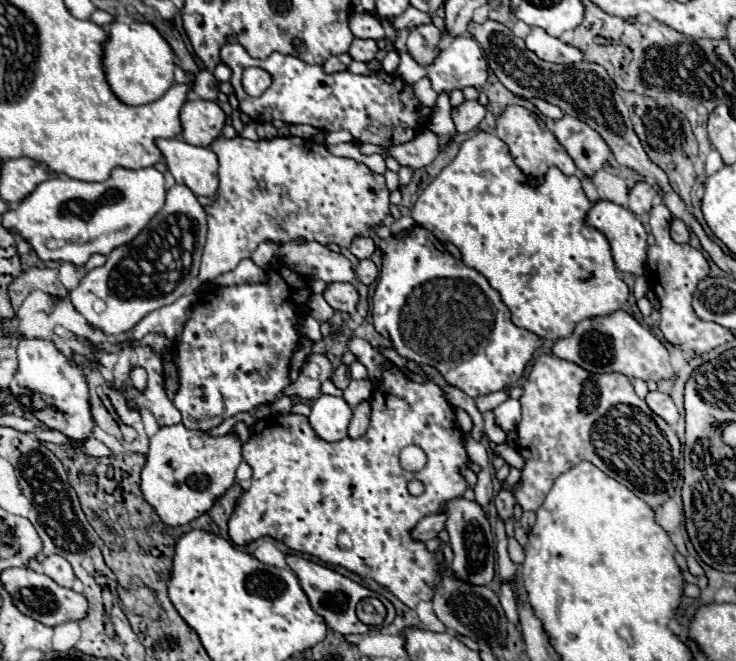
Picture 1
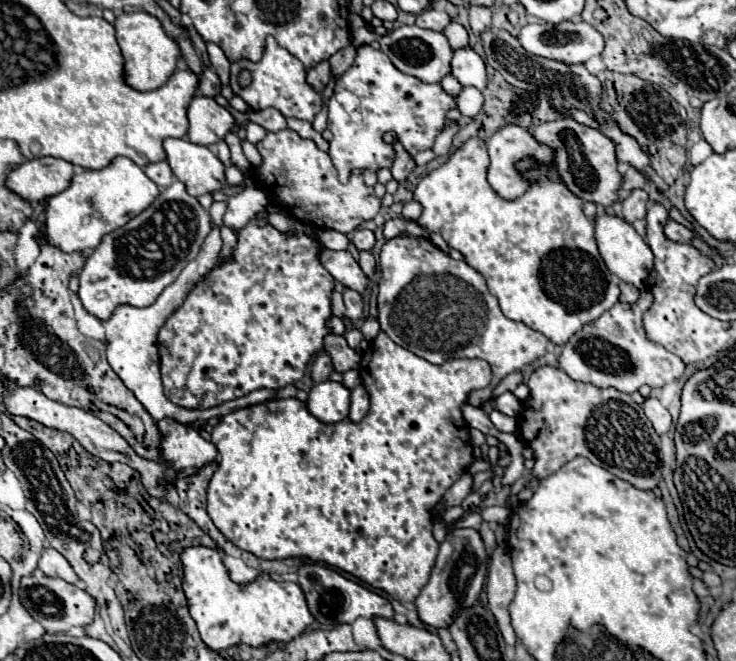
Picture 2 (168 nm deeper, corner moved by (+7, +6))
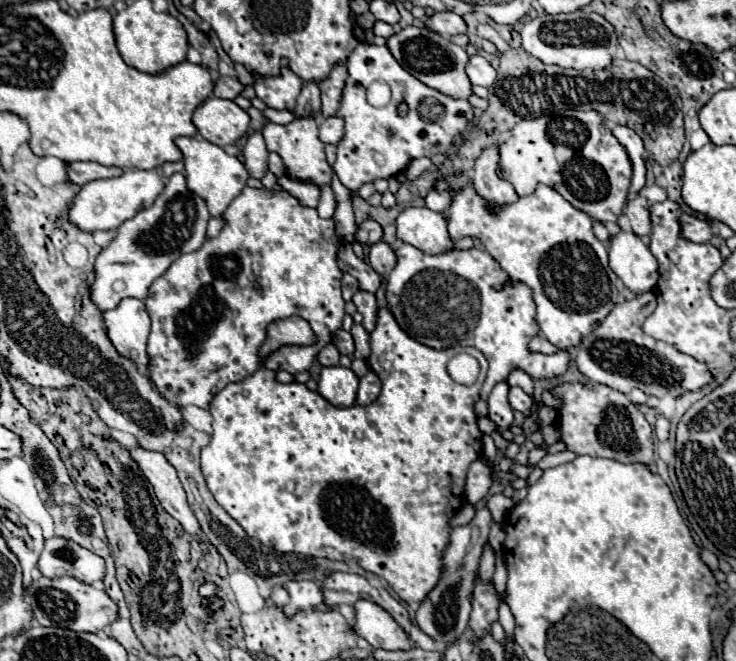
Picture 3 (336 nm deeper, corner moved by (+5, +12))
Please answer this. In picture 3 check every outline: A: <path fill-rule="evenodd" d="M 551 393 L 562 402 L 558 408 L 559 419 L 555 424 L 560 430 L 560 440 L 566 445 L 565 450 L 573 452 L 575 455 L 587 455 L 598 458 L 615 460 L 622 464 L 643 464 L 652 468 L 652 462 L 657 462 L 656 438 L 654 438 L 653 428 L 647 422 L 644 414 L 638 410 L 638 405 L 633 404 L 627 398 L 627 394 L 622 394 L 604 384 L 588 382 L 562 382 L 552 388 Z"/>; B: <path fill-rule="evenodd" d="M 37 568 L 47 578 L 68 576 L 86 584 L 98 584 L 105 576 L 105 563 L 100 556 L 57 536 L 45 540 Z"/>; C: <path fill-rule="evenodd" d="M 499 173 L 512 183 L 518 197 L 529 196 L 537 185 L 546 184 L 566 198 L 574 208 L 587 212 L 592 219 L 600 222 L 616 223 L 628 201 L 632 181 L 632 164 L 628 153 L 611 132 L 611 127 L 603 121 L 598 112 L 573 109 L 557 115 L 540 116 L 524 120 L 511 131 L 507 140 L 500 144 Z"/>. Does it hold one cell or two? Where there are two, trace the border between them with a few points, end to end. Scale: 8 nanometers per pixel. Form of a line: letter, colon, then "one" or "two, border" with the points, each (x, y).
A: one
B: one
C: one

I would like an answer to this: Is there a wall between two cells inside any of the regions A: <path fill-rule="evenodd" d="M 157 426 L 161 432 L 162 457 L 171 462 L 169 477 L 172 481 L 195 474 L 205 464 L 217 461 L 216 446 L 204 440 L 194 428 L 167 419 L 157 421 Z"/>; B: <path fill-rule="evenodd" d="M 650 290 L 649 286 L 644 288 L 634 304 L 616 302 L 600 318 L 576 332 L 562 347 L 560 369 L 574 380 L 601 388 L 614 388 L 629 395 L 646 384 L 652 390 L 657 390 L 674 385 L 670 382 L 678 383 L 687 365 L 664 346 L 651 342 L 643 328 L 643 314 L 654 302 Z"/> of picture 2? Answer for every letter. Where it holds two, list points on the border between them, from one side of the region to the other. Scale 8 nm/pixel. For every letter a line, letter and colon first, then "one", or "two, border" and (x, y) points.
A: one
B: one

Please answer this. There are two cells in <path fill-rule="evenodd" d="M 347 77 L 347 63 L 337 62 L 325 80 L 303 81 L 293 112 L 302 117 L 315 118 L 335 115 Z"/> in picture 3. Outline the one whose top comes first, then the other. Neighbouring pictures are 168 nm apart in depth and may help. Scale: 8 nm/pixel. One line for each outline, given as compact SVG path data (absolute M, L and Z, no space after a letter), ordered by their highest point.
M337 62L325 80L319 81L322 118L335 115L347 77L347 63Z
M303 81L294 113L302 117L321 116L321 91L319 81Z

